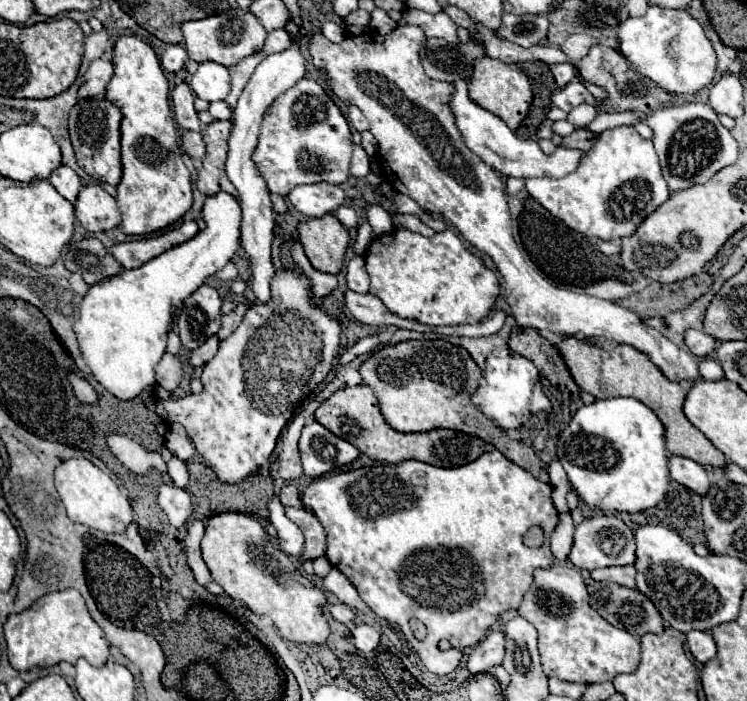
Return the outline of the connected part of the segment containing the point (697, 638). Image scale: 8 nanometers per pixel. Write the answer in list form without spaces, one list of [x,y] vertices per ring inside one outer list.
[[[696,629],[690,631],[688,649],[700,663],[706,663],[706,661],[714,659],[714,655],[716,655],[716,643],[708,631],[696,631]]]

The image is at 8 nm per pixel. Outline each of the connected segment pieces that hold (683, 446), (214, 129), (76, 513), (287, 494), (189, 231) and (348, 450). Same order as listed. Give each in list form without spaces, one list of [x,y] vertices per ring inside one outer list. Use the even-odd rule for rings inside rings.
[[[562,337],[562,341],[556,343],[554,347],[558,349],[572,379],[582,391],[588,391],[596,399],[610,399],[618,395],[636,397],[646,407],[650,407],[662,421],[666,449],[670,453],[690,457],[702,465],[714,465],[716,469],[724,469],[726,457],[682,413],[682,403],[692,387],[692,381],[678,381],[678,383],[668,381],[664,373],[646,355],[642,355],[632,345],[624,345],[624,343],[612,347],[610,351],[604,351],[592,341],[576,339],[576,337]]]
[[[212,121],[204,131],[204,143],[206,143],[206,157],[204,165],[198,171],[198,189],[204,195],[214,195],[216,191],[228,191],[236,193],[232,181],[226,175],[226,151],[228,151],[228,137],[232,131],[232,121]]]
[[[84,457],[62,461],[54,469],[54,483],[68,511],[68,517],[74,523],[82,523],[106,533],[122,533],[128,527],[128,523],[134,519],[130,501],[122,495],[122,491],[110,479],[110,475],[106,475],[102,469],[98,469],[94,463],[86,461]]]
[[[284,485],[284,487],[282,487],[280,501],[282,501],[286,507],[302,507],[302,501],[300,501],[300,495],[298,495],[298,489],[296,489],[294,485]]]
[[[184,221],[176,229],[170,229],[166,233],[160,233],[156,237],[146,237],[138,241],[128,241],[128,243],[118,243],[110,247],[114,259],[124,267],[124,269],[134,269],[140,267],[142,263],[154,259],[162,251],[184,243],[186,239],[192,239],[198,233],[198,225],[194,221]]]
[[[318,421],[304,425],[298,449],[304,465],[304,475],[312,479],[336,467],[352,463],[360,455],[360,451],[354,445],[336,437]]]

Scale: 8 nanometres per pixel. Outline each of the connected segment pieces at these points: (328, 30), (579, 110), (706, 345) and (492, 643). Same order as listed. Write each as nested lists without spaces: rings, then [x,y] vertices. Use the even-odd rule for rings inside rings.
[[[327,21],[322,26],[322,33],[325,37],[328,37],[330,41],[338,43],[347,37],[346,28],[343,25],[338,25],[332,21]]]
[[[582,103],[578,107],[574,107],[570,113],[568,113],[568,121],[574,125],[574,127],[586,127],[594,121],[594,117],[598,115],[598,107],[592,105],[592,103]]]
[[[696,329],[686,331],[686,335],[684,335],[684,343],[686,343],[686,347],[688,347],[696,357],[700,357],[700,359],[708,357],[708,355],[716,349],[716,339],[710,337],[708,333],[704,333],[704,331],[696,331]]]
[[[490,631],[470,653],[468,657],[468,669],[472,675],[484,673],[486,669],[500,665],[504,657],[504,643],[506,635],[504,631]]]

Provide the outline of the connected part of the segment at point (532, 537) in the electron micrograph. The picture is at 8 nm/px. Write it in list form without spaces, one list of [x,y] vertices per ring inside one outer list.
[[[532,527],[532,531],[528,531],[528,533],[524,535],[524,543],[526,543],[528,547],[540,547],[540,545],[544,543],[542,531],[540,531],[538,527]]]

